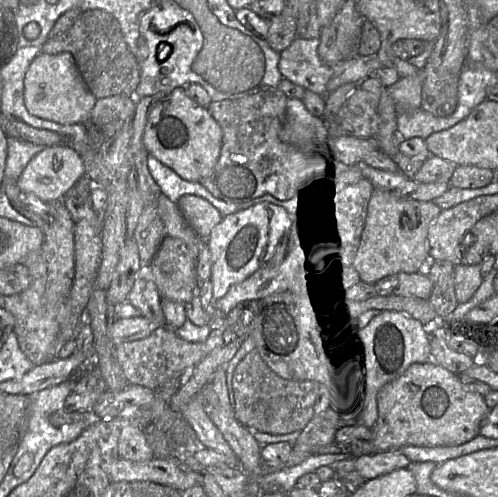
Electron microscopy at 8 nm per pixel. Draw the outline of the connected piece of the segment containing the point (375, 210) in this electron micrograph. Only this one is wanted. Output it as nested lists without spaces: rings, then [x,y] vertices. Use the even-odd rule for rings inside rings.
[[[374,190],[357,244],[346,262],[354,282],[374,285],[394,274],[422,272],[429,264],[428,228],[440,212],[433,202],[406,200],[388,191]]]

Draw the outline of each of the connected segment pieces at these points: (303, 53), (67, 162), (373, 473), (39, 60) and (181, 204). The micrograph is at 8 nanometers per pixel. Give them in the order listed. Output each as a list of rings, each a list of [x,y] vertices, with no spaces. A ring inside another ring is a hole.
[[[297,37],[292,44],[279,53],[278,69],[282,80],[326,96],[327,84],[333,75],[334,67],[325,64],[319,57],[319,38]]]
[[[53,145],[45,147],[28,162],[17,180],[17,186],[21,192],[32,193],[41,201],[50,203],[61,200],[84,175],[84,163],[77,151],[69,146]]]
[[[389,450],[372,455],[361,455],[356,458],[355,469],[370,480],[388,474],[397,469],[407,468],[411,461],[401,450]]]
[[[68,52],[56,55],[41,53],[32,61],[25,74],[24,103],[28,112],[38,118],[63,125],[91,124],[90,114],[96,102],[74,57]]]
[[[184,195],[176,203],[188,224],[201,239],[207,239],[223,219],[212,204],[200,196]]]

